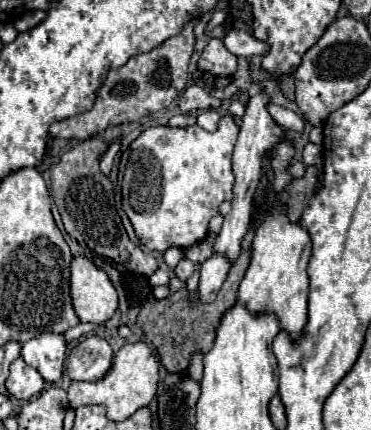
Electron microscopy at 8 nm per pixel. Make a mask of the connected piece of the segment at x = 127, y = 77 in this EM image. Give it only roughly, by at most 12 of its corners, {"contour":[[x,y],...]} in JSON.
{"contour":[[193,17],[111,69],[89,111],[51,123],[61,139],[161,111],[185,89]]}

